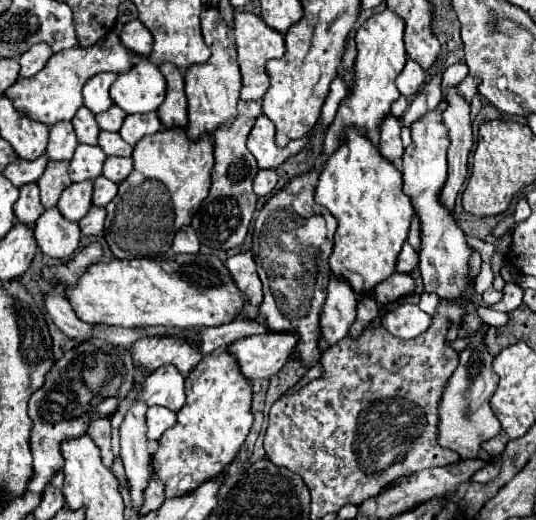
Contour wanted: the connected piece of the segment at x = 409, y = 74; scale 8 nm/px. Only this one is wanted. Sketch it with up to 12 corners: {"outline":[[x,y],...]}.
{"outline":[[407,60],[397,76],[397,88],[405,98],[415,96],[425,82],[417,62]]}

